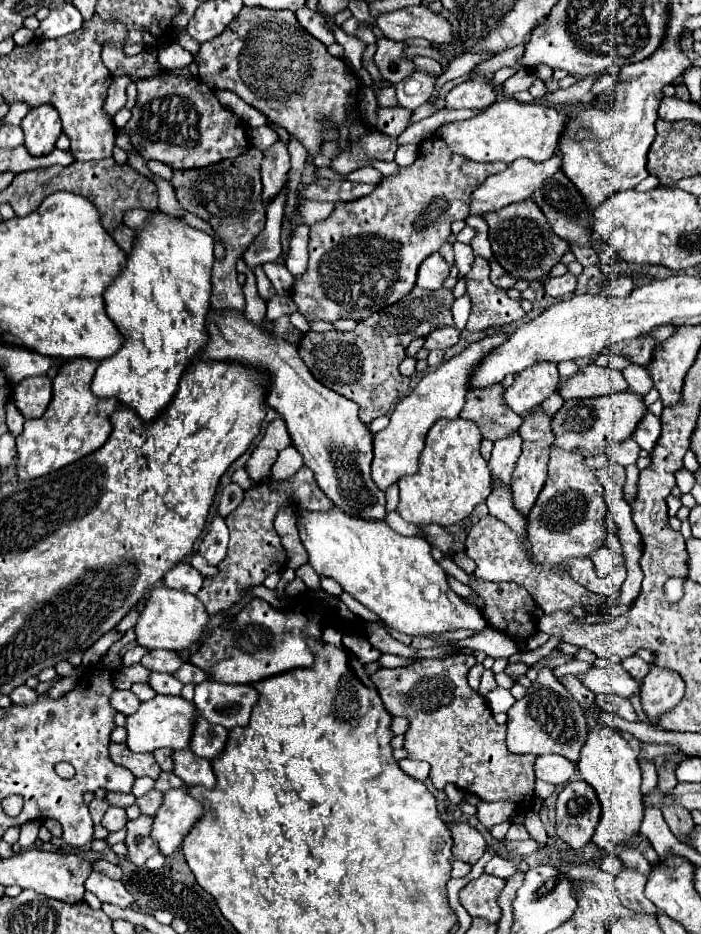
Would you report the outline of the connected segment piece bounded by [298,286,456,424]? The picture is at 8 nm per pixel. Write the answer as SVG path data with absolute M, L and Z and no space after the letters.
M416 286L400 302L358 322L352 332L306 332L298 346L300 358L316 380L324 382L324 386L346 396L348 400L354 400L360 406L360 420L370 424L374 418L388 414L396 400L408 394L410 378L402 376L398 370L406 356L406 348L412 340L416 340L416 336L428 336L440 326L452 326L454 302L456 296L448 288L430 292Z

